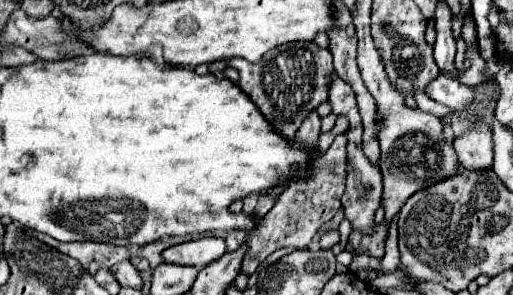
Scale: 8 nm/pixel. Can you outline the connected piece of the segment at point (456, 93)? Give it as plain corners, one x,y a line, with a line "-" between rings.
439,75
437,79
431,79
425,93
433,101
443,103
443,105
453,107
453,109
469,109
469,103
473,99
473,89
471,87
465,87
459,81
443,77
443,75

